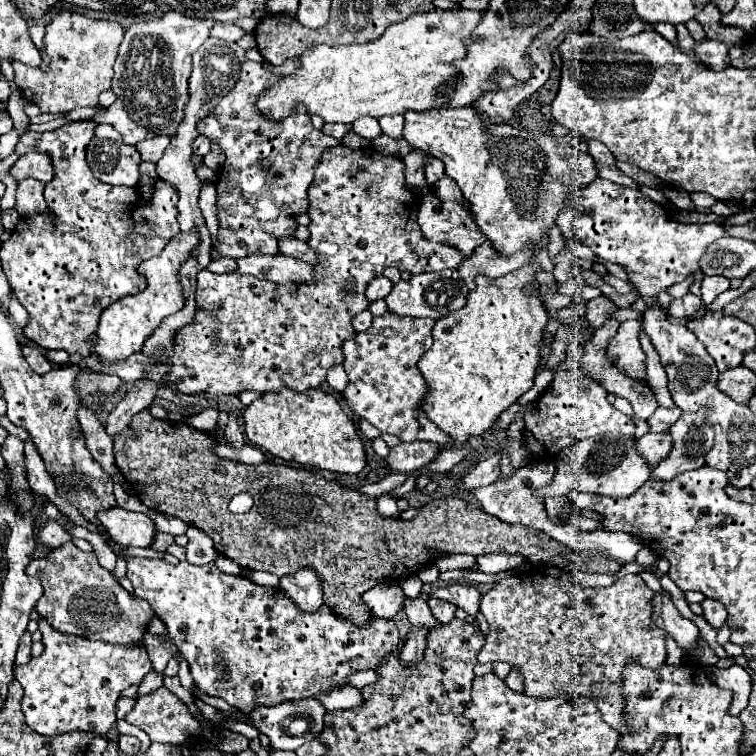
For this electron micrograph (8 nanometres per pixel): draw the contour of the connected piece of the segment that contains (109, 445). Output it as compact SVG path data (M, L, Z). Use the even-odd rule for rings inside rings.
M80 407L80 425L82 431L86 433L86 437L90 437L90 453L92 457L104 467L107 475L112 478L114 473L118 471L113 452L113 440L106 433L102 423L94 417L94 413L86 407Z

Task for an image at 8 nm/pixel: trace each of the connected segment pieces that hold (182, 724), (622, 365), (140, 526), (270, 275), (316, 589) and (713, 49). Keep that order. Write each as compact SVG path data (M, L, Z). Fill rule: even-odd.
M164 685L160 689L156 689L156 691L152 691L152 693L148 693L148 695L138 695L134 709L126 715L126 721L140 727L142 731L146 731L150 741L156 741L156 743L182 745L188 739L200 741L202 733L204 733L204 727L198 721L198 717Z
M624 321L616 333L616 337L610 341L606 353L612 361L618 363L618 369L626 371L632 379L644 379L644 351L640 347L640 331L642 321Z
M110 507L98 511L98 521L104 531L124 547L150 547L154 531L154 521L146 513L126 511L122 507Z
M254 253L236 261L238 271L244 275L254 275L258 279L268 279L274 283L300 283L300 281L314 281L312 269L308 263L288 257L282 253L276 255L262 255Z
M304 569L300 573L288 575L280 579L280 591L296 603L302 613L314 613L324 605L324 593L320 587L320 579L312 569Z
M706 39L702 43L694 45L694 51L698 53L701 62L708 63L712 69L722 71L726 67L730 67L730 57L728 57L728 47L724 43Z

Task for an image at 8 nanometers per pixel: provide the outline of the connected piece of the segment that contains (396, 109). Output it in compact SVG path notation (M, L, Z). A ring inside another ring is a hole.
M434 9L430 13L412 15L402 23L394 23L386 29L386 33L364 45L316 45L304 51L298 69L292 75L286 75L270 89L262 91L256 101L256 109L268 117L270 121L284 121L290 113L296 113L298 105L304 105L308 115L320 115L326 123L354 123L358 117L384 117L384 115L398 115L410 111L426 111L444 105L444 99L436 95L436 87L444 83L452 83L456 79L456 69L452 65L454 59L464 57L466 47L462 39L470 37L476 25L480 23L478 11L456 9L456 11L442 11Z

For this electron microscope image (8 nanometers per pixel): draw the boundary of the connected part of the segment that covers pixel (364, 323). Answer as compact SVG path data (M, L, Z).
M366 309L366 311L362 311L360 315L356 315L356 319L354 319L354 329L356 329L356 333L362 333L362 331L366 331L366 329L370 329L372 327L372 313Z

